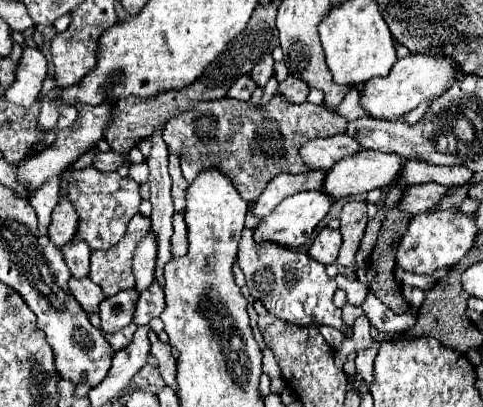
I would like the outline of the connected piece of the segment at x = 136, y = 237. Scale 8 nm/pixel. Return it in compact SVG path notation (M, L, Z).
M137 213L129 221L127 233L121 237L121 241L117 245L113 245L105 251L91 253L89 279L93 279L107 297L115 295L123 289L135 287L131 261L133 261L139 241L147 235L149 235L149 217L143 217L141 213Z

